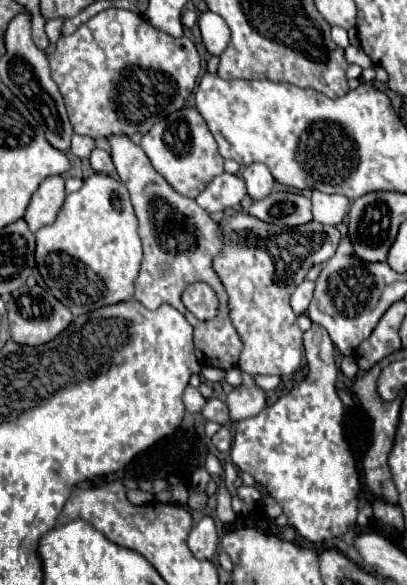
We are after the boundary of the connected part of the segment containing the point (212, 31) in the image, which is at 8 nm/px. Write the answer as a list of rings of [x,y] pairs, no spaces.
[[[199,16],[199,28],[203,44],[215,56],[219,56],[229,42],[229,28],[221,16]]]

